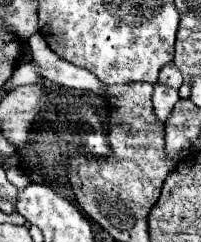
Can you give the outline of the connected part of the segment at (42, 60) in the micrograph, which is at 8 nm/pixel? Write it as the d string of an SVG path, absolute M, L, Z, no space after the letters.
M40 33L32 35L28 39L30 49L34 51L32 59L34 63L38 63L40 67L40 75L48 81L52 81L54 85L64 85L68 89L80 89L80 91L90 91L96 93L104 99L110 99L110 95L106 95L106 85L94 77L90 71L80 69L76 65L70 65L68 61L60 59L44 41L44 37Z

